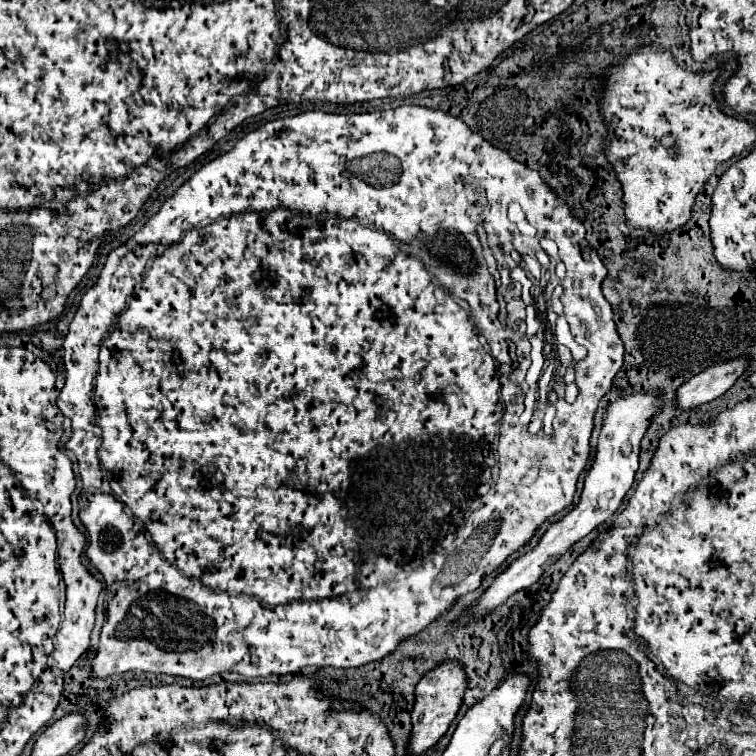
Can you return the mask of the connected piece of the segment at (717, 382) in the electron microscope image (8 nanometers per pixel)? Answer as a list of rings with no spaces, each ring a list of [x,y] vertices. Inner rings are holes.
[[[738,356],[726,362],[708,366],[704,372],[692,376],[684,386],[680,386],[676,394],[678,406],[694,408],[722,396],[744,374],[746,364],[750,364],[750,360],[746,360],[746,356]]]

